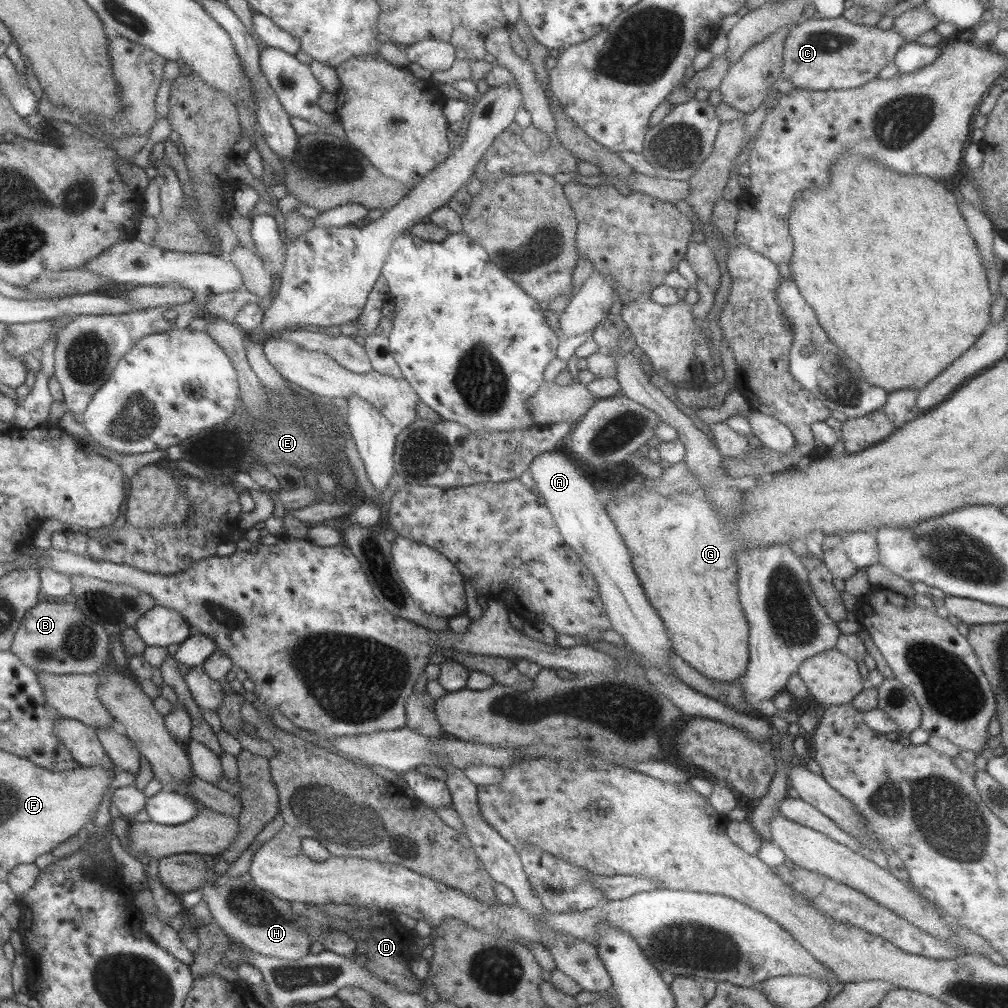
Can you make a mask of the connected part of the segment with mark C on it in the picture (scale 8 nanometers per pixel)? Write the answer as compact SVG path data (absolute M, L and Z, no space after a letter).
M842 16L812 17L791 26L783 40L780 79L788 80L795 89L808 91L857 88L877 77L881 68L891 63L895 52L907 44L895 29L883 30L875 25L855 24Z

